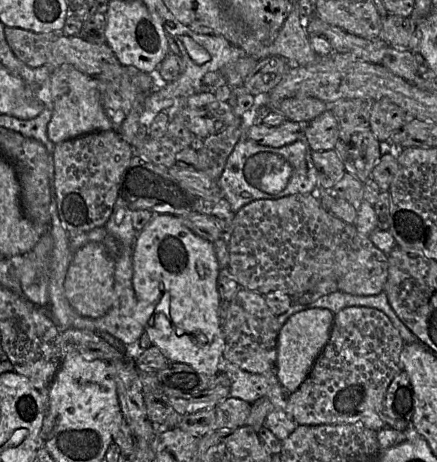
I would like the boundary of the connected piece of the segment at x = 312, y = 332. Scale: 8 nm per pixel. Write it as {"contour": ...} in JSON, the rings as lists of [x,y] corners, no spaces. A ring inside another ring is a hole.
{"contour":[[[308,308],[291,315],[278,332],[275,373],[288,392],[296,391],[308,376],[316,358],[327,344],[334,314],[326,308]]]}

